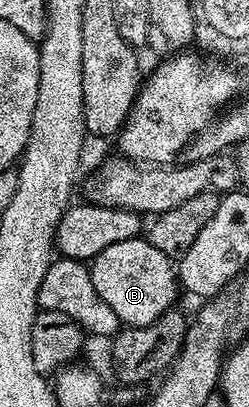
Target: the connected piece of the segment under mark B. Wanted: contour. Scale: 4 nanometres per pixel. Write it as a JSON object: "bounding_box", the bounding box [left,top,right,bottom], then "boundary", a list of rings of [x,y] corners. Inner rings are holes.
{"bounding_box":[88,237,180,327],"boundary":[[[146,237],[116,241],[116,245],[108,245],[108,249],[89,260],[88,266],[96,293],[112,305],[119,324],[126,327],[152,325],[152,321],[175,306],[174,298],[180,295],[180,284],[171,256],[160,253],[160,249],[156,249],[156,245],[152,245]]]}

